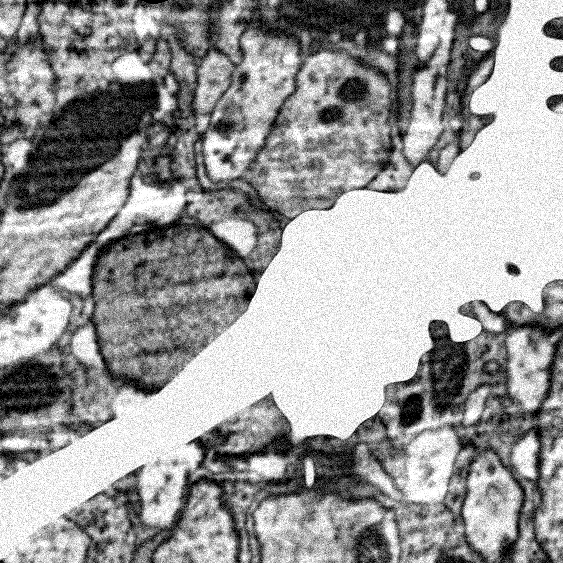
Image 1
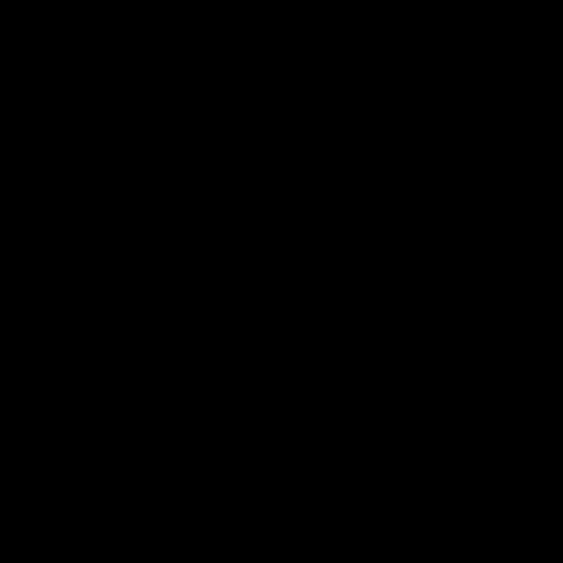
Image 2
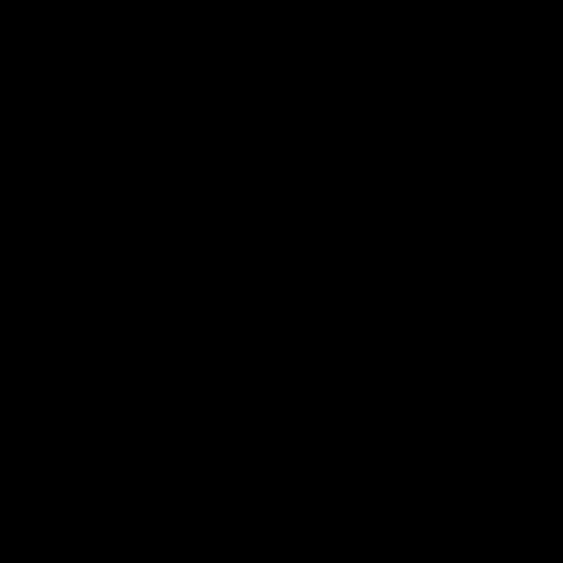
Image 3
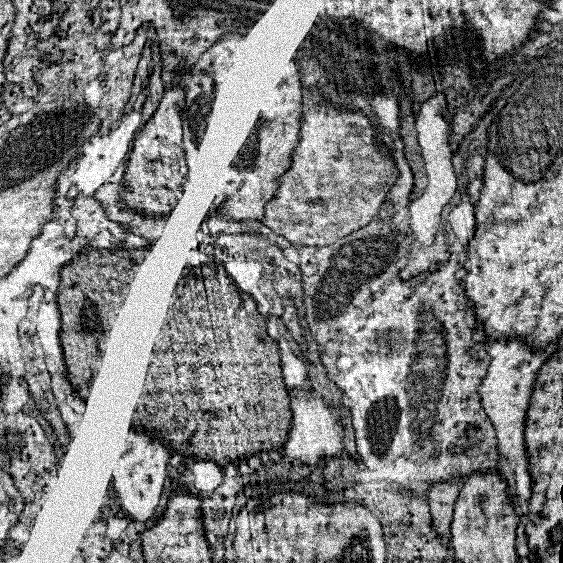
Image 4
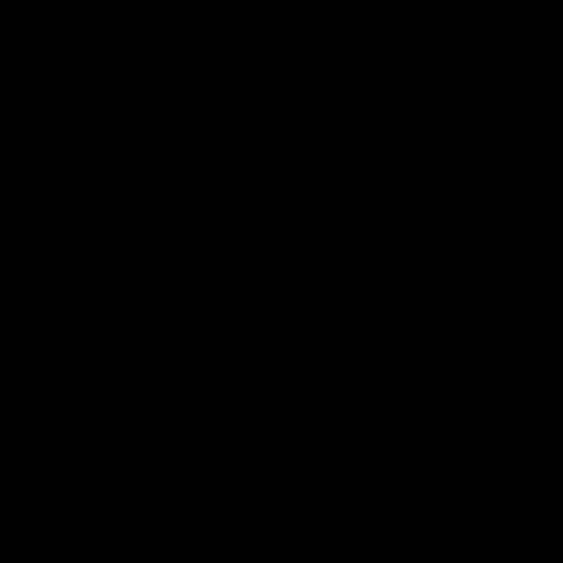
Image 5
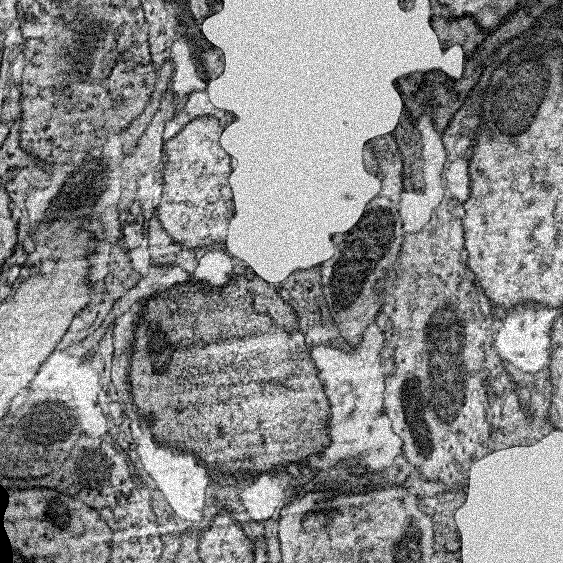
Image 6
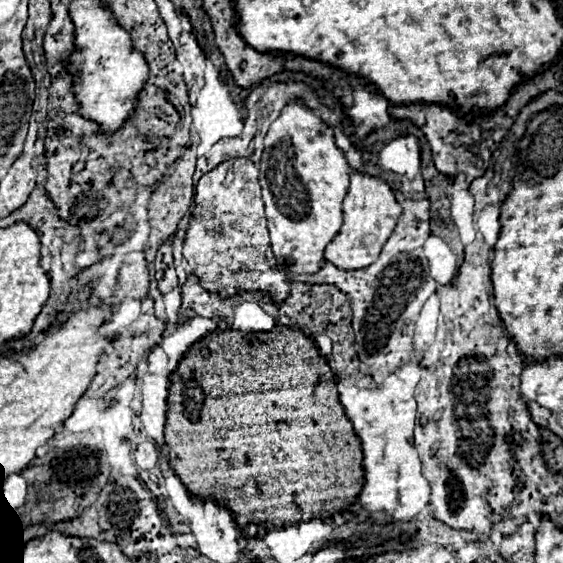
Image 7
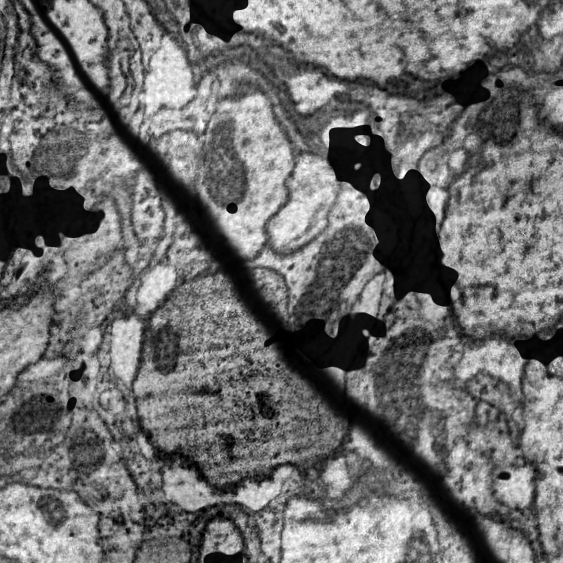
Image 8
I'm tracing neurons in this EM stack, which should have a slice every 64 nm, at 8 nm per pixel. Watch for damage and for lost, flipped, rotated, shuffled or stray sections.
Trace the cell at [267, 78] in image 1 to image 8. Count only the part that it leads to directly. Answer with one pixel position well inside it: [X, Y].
[245, 161]

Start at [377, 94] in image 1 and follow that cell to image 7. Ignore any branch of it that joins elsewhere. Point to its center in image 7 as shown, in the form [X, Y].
[370, 211]

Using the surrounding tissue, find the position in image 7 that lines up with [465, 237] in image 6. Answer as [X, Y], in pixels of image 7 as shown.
[496, 276]

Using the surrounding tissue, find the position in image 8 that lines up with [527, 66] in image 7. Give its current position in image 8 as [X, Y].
[486, 28]

